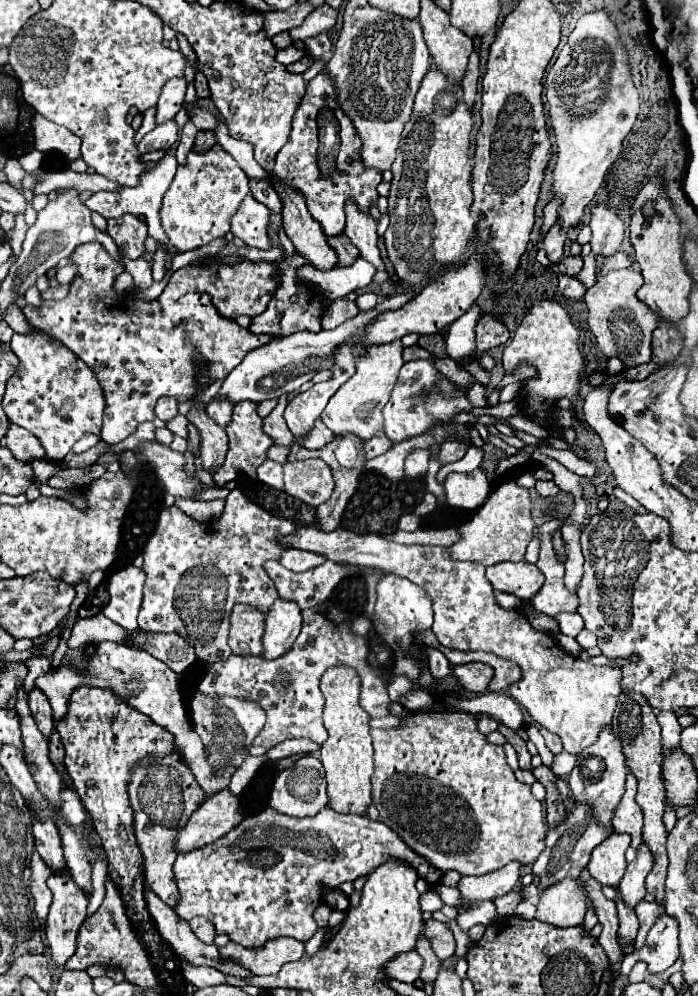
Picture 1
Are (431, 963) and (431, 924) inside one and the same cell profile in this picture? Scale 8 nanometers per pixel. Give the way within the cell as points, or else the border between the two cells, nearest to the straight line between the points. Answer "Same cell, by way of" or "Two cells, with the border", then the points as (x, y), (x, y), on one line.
Two cells, with the border (421, 936), (427, 937), (427, 940), (431, 943), (432, 951), (434, 951), (434, 953), (438, 956), (438, 959), (442, 962)

